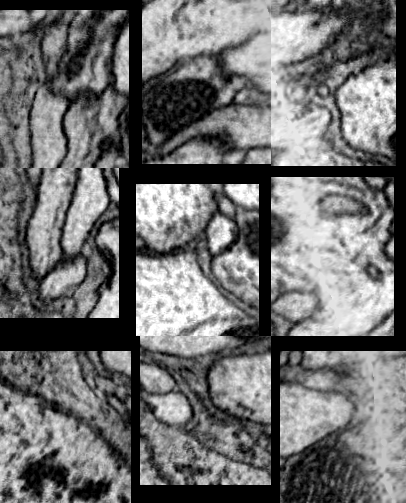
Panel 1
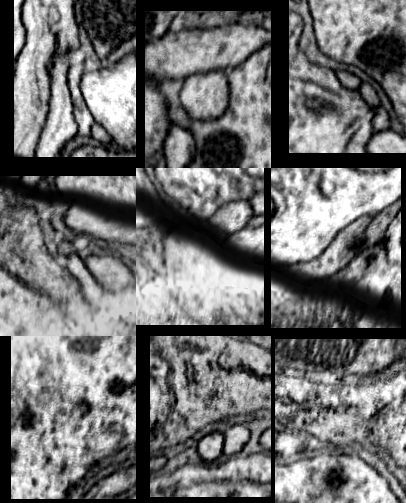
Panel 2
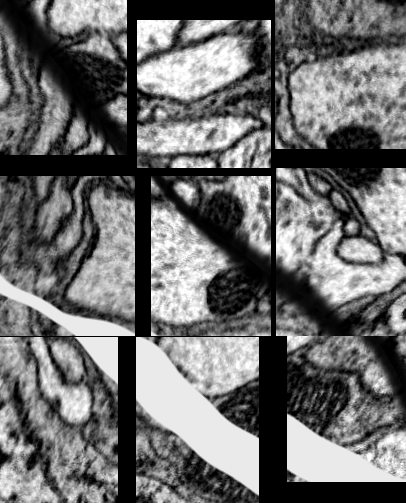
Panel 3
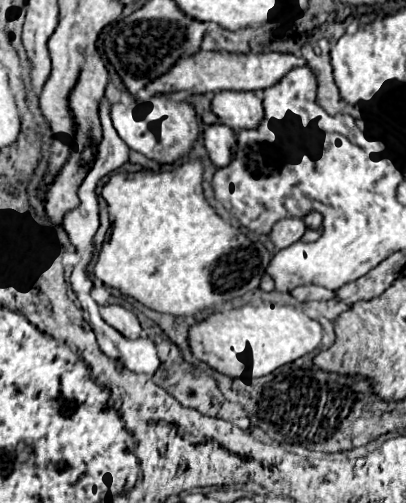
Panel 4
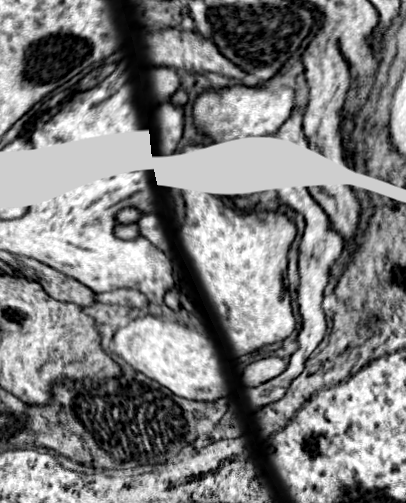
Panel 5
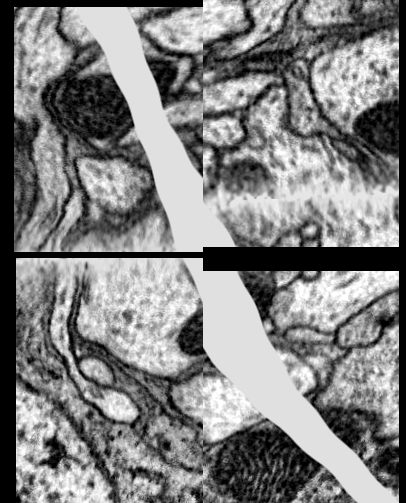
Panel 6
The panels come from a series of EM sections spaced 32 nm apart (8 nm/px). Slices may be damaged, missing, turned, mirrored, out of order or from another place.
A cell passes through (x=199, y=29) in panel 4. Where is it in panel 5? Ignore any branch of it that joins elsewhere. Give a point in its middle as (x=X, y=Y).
(x=255, y=32)

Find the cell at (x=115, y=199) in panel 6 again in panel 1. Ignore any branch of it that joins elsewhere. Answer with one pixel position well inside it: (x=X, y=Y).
(x=169, y=209)

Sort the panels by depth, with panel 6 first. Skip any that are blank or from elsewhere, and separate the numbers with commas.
6, 5, 4, 3, 2, 1

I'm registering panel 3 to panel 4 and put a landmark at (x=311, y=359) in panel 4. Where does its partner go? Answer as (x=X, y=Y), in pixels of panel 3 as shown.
(x=307, y=352)

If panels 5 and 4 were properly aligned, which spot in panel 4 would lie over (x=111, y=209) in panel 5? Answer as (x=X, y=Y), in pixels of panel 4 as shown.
(x=327, y=207)

